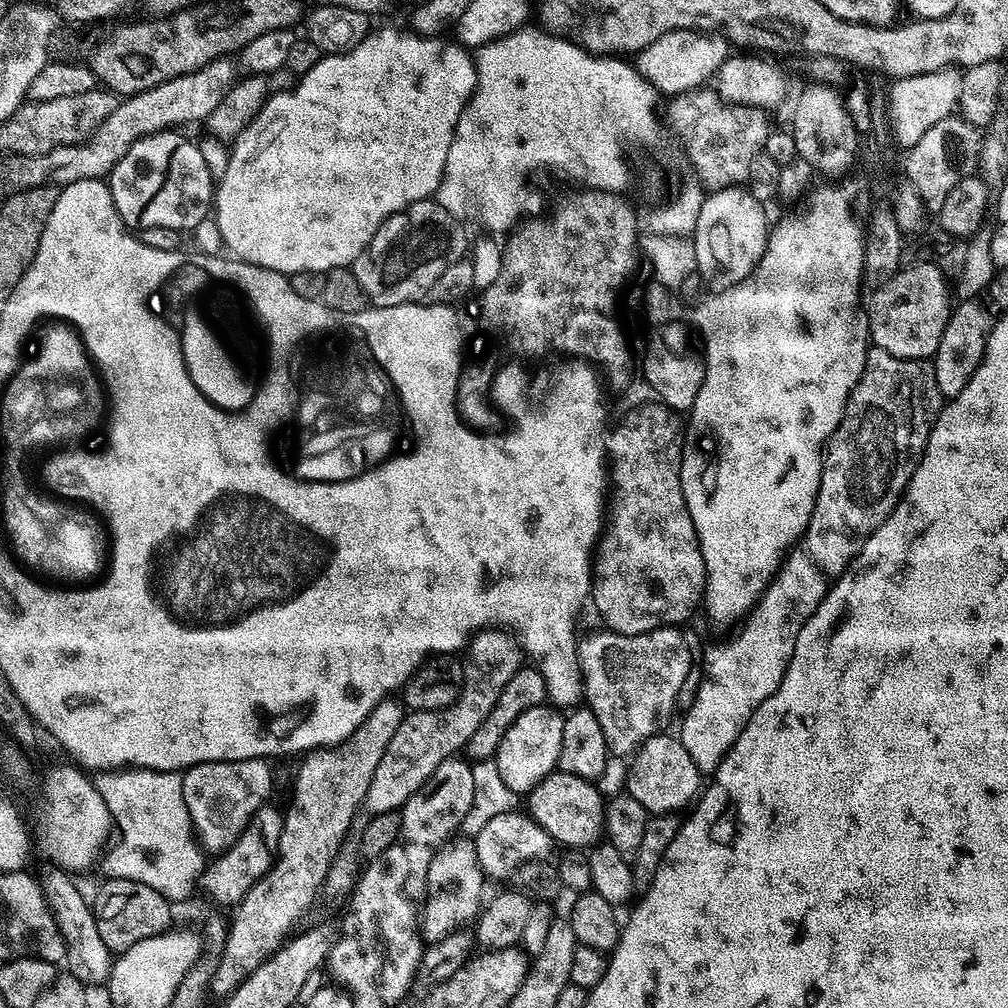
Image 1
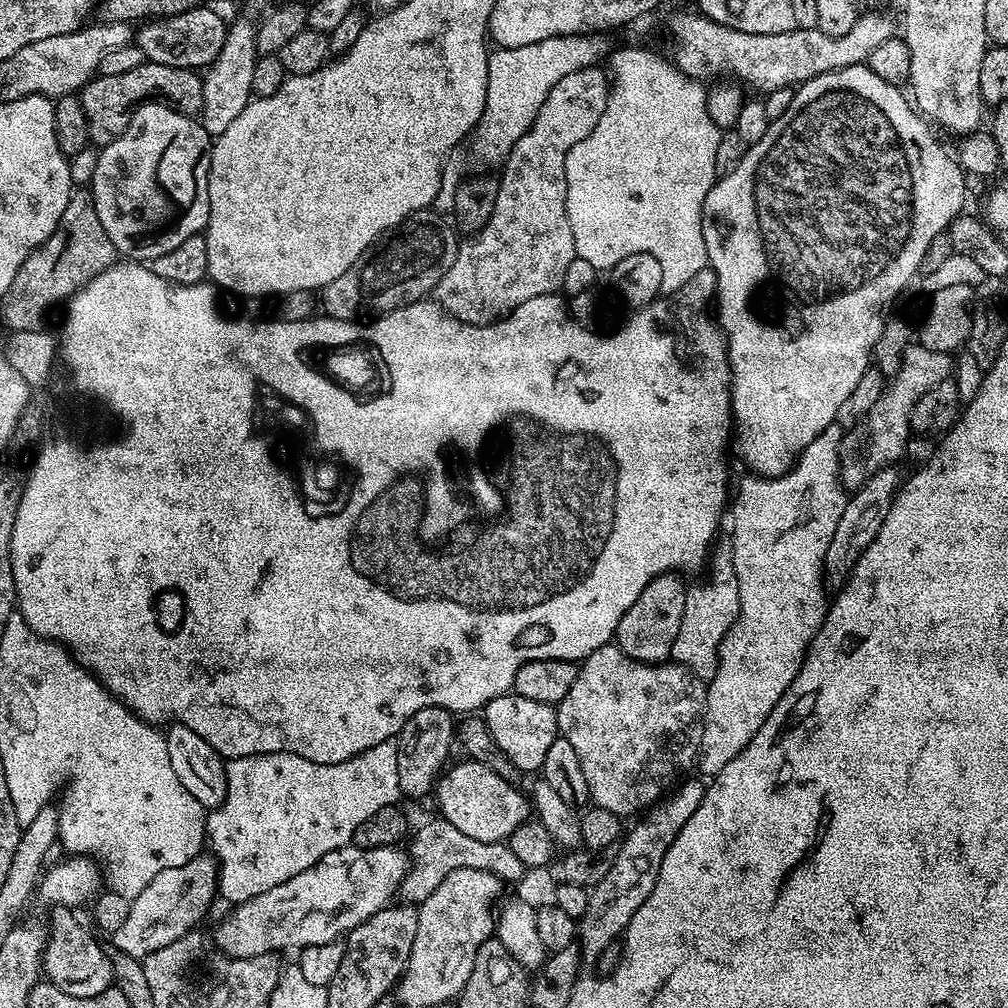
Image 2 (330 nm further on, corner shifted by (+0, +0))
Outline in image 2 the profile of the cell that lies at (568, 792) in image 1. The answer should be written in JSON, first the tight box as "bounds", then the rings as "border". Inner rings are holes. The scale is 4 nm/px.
{"bounds":[434,758,529,842],"border":[[[467,758],[461,761],[461,764],[456,764],[453,768],[451,765],[436,782],[434,797],[440,807],[439,815],[450,822],[450,826],[458,826],[462,834],[478,838],[478,842],[507,841],[508,836],[529,819],[529,797],[524,797],[513,781],[494,774],[490,766],[482,766],[482,762]]]}

